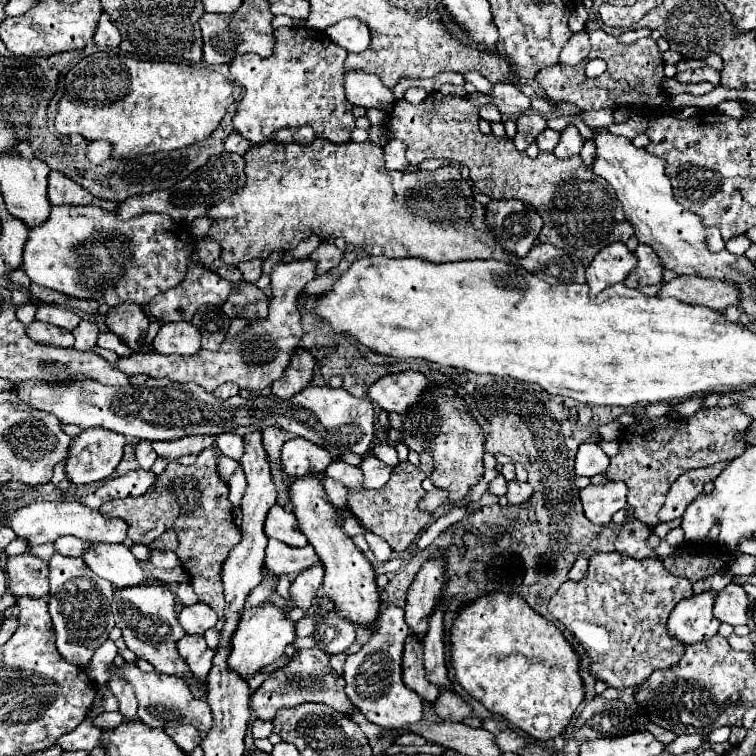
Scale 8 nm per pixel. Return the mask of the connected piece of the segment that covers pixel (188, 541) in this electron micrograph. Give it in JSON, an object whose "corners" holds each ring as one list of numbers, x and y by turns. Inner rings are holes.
{"corners":[[211,445,205,449,197,463,193,465,181,465,177,461,169,463,167,469,157,477,155,485,145,495,139,497,127,497,127,499,113,499,105,503,99,513,107,519,121,519,127,523,127,535,141,545,149,545,153,539,157,539,163,531,173,529,179,537,177,557,181,565,187,569,191,577,191,585,195,593,199,595,199,601,209,605,213,611,217,611,219,621,217,629,223,629,225,617,225,597,223,597,223,585,221,585,221,569,229,555,229,551,241,541,241,531,233,523,233,505,229,503,229,487,219,475,219,459,223,453,217,449,217,445]]}

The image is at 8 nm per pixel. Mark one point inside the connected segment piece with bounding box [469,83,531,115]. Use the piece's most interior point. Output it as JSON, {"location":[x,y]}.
{"location":[507,97]}

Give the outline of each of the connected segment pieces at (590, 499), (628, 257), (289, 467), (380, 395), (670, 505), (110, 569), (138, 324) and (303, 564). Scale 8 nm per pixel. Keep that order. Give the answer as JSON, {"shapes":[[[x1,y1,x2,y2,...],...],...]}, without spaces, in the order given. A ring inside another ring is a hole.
{"shapes":[[[607,481,601,485,589,485,579,491,583,513,595,525,607,525,619,509,627,505,627,485,623,481]],[[625,243,609,245,599,251,593,263,587,267,587,285,591,287,591,297,599,295,603,289,625,281,625,277,637,267,637,257,625,247]],[[299,437,283,445,283,469,289,477,303,477,309,473,323,473,331,463,331,453,311,441]],[[403,371,387,375,373,383,367,391,367,397,387,413,395,411,399,415,405,415,413,405,419,403,421,395,427,389,431,389,431,381,423,373]],[[717,463,713,467,693,469,693,471,683,473,671,487,671,493,667,495,667,501,663,509,659,511,659,519,663,521,679,519,683,511,689,507,689,503,693,503,695,497,703,493,703,485,713,481,723,469,725,469,725,463]],[[123,543,119,545,95,545,91,551,83,555,89,569,113,583,113,587,133,587,133,585,149,585,151,579,141,567,141,563,133,557,131,549]],[[133,301,113,307,107,313,107,329,115,333,131,351,141,351,141,339,147,335,149,319]],[[269,539,269,545,265,549,265,565,277,573,277,575,297,575,313,565,319,565,319,557,311,545,303,549,295,549,289,545,283,545,281,541]]]}

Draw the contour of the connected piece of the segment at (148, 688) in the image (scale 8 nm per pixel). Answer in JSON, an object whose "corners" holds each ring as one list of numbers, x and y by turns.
{"corners":[[123,663,121,667,111,667,111,673,121,673,125,675,125,681,129,681,135,687,135,695,139,701,139,709,137,709,137,719,143,721,149,727,175,727,175,725,193,725,197,727,203,735,211,729,211,709,207,705,207,701,197,701,187,683,179,677,171,677,171,675,163,675,163,673,143,673,137,665,133,663]]}

